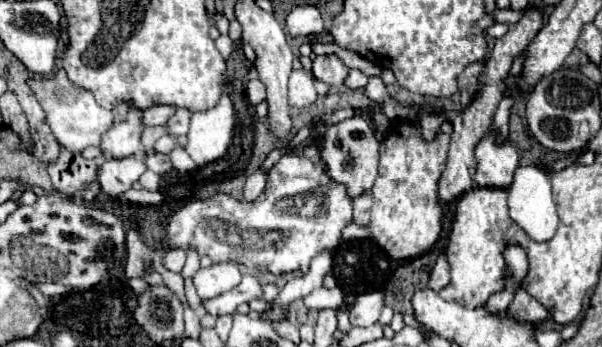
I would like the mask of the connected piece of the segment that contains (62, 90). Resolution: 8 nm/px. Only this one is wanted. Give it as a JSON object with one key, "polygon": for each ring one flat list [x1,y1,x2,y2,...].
{"polygon":[[59,70,51,78,33,78,29,80,29,86,33,88,39,104,45,108,45,116,59,144,71,152,83,152,87,146,99,146,101,136,113,126,113,110,99,106,93,92,73,84,65,70]]}

